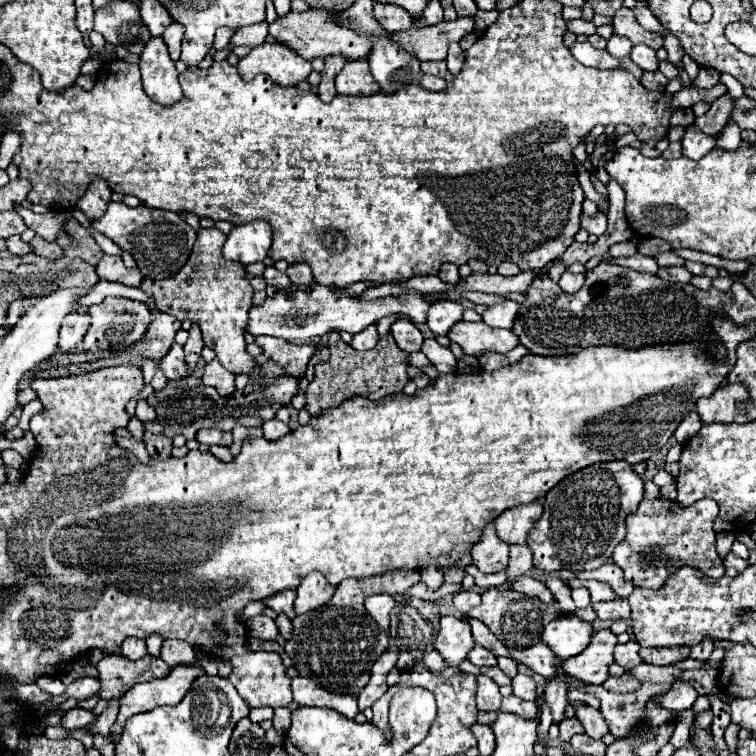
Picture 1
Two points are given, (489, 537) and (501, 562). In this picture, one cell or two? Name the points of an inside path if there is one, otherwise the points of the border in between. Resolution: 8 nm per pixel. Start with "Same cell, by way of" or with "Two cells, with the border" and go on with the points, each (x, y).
Same cell, by way of (497, 550)

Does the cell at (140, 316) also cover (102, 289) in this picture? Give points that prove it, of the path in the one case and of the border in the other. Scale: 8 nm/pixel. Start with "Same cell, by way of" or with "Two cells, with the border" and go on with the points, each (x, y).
Two cells, with the border (86, 309), (94, 304), (99, 304), (102, 300), (107, 299), (107, 297), (122, 297), (148, 303)

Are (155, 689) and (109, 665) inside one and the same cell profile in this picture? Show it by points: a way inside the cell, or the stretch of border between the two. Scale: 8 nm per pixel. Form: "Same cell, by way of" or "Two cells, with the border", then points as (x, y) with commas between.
Two cells, with the border (119, 699), (136, 684), (163, 678), (168, 675), (171, 669)

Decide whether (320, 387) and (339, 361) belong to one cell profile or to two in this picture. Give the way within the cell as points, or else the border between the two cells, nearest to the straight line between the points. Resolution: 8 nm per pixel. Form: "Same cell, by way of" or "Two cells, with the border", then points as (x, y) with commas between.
Same cell, by way of (330, 373)

